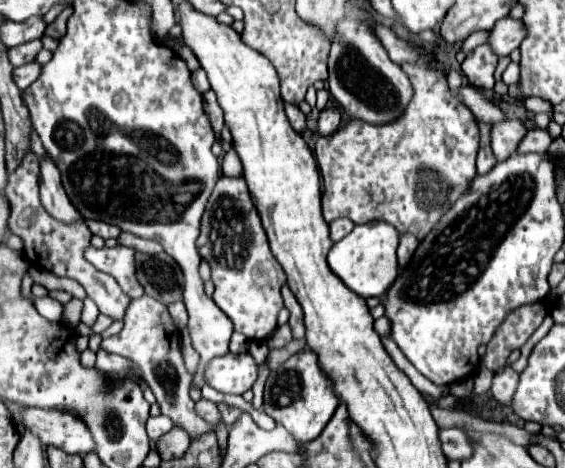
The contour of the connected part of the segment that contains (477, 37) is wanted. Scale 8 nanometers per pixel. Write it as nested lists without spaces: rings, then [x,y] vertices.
[[[477,31],[470,35],[462,44],[462,50],[467,55],[473,48],[487,42],[490,32]]]

